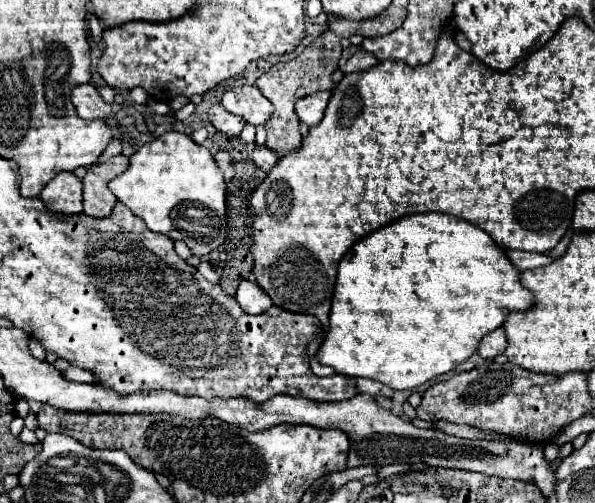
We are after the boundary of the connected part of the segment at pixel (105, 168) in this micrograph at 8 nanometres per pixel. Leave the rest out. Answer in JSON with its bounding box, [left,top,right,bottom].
[83,154,129,218]

